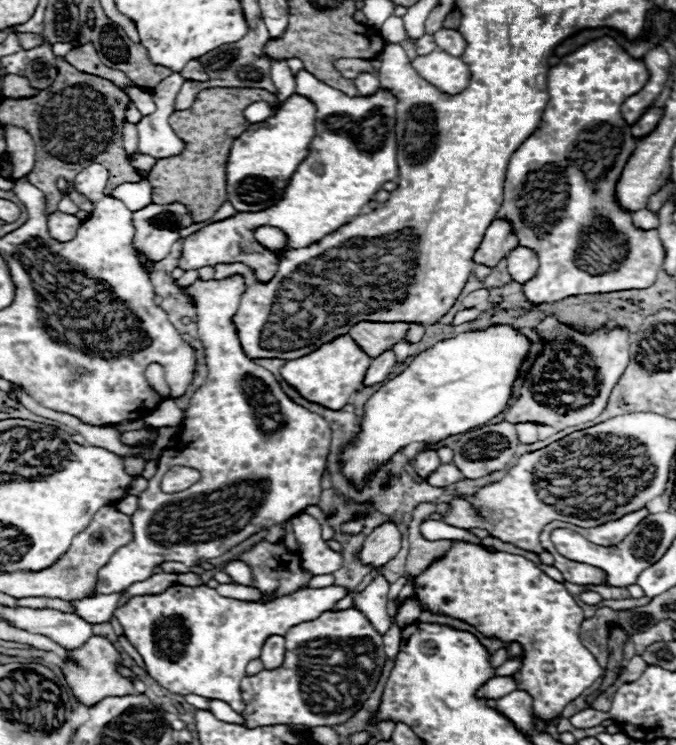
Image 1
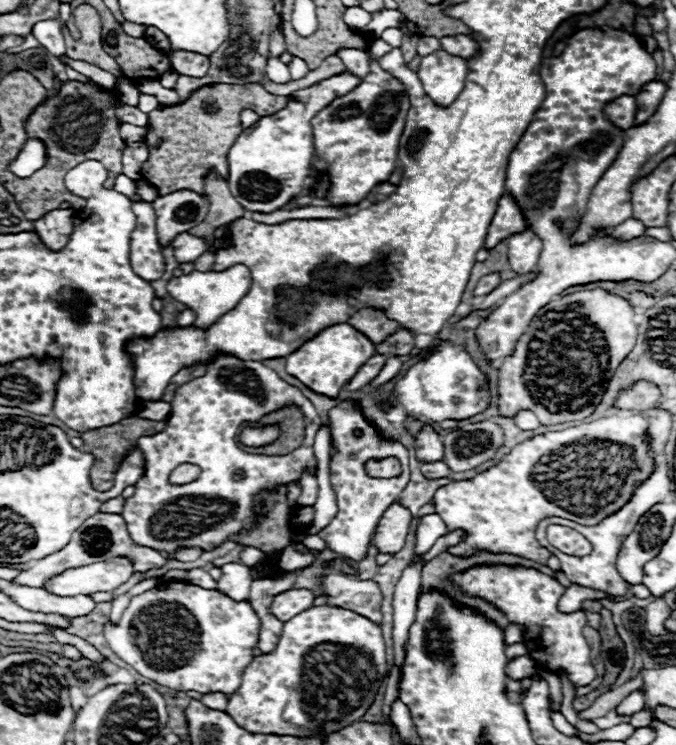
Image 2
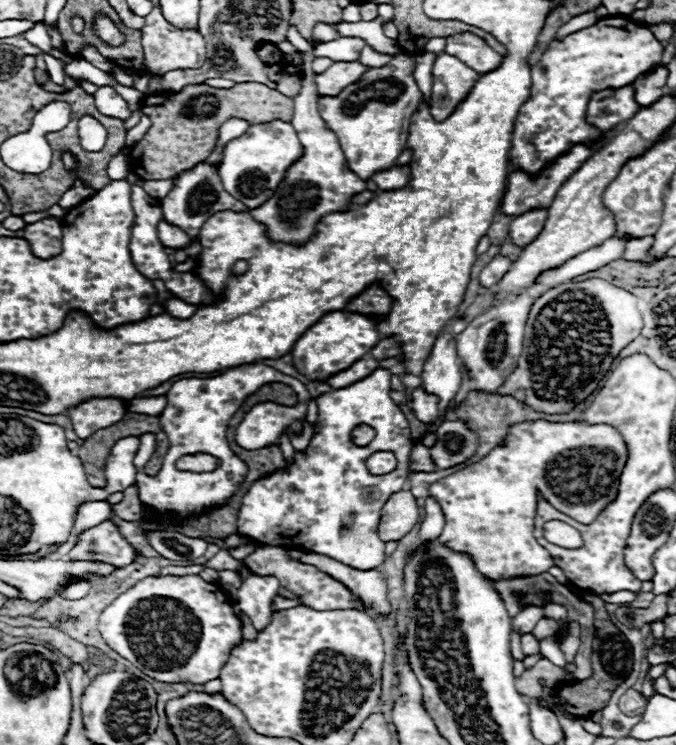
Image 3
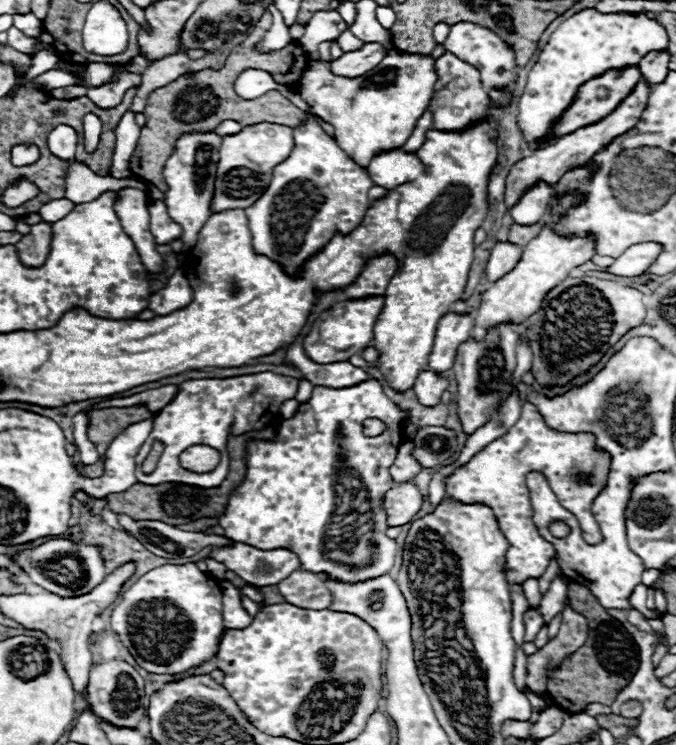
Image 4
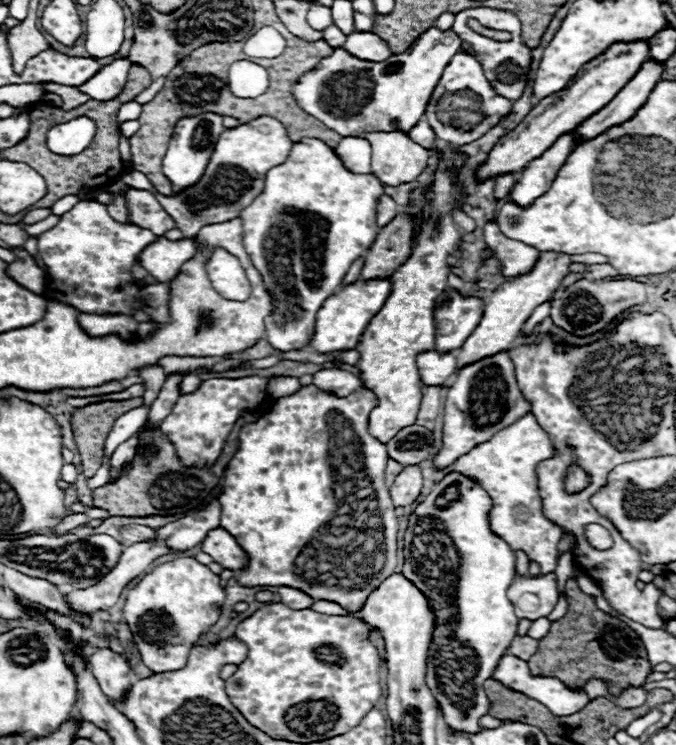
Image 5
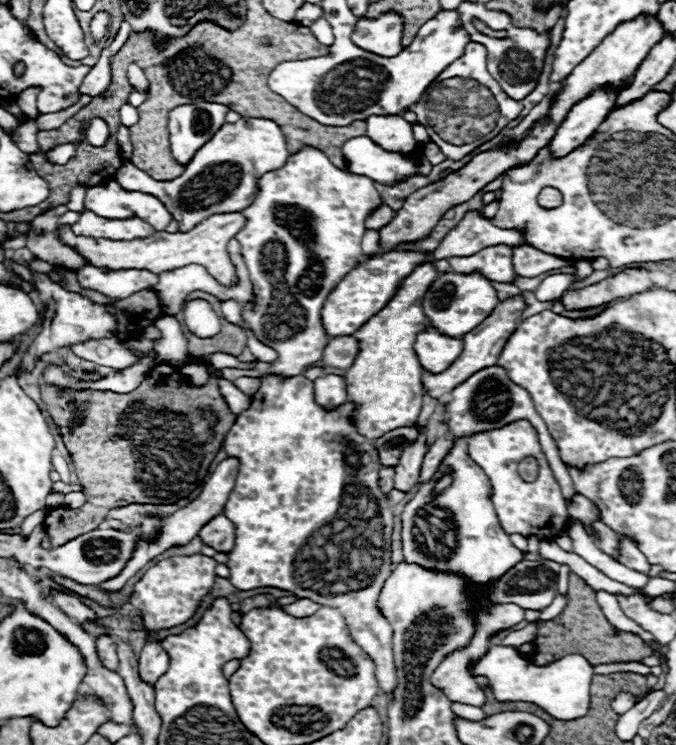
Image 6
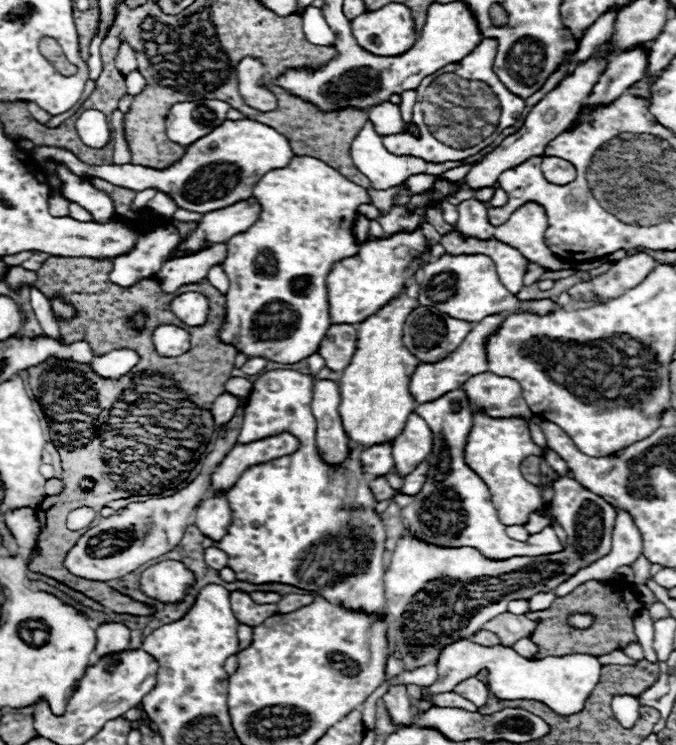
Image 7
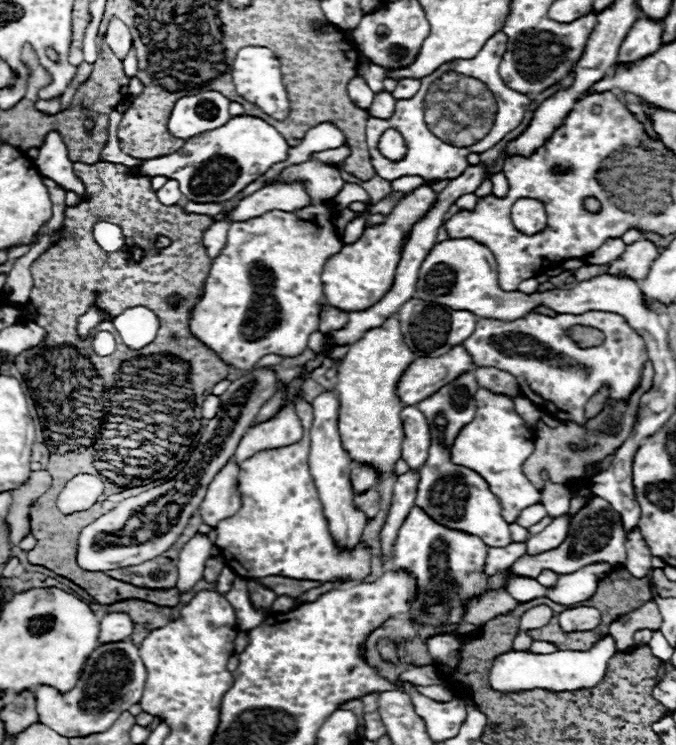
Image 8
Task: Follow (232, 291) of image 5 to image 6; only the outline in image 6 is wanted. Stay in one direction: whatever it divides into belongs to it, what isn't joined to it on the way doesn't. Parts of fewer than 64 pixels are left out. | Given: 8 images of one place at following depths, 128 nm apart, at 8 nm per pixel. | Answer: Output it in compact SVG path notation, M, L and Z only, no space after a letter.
M228 212L228 214L214 214L196 224L188 232L160 232L150 238L136 238L136 240L126 240L126 242L116 242L116 240L94 240L94 238L84 238L84 236L74 236L70 230L70 224L58 226L58 240L66 246L76 246L82 256L86 256L94 266L98 268L146 268L152 272L162 272L168 268L182 268L184 264L204 264L212 276L220 280L220 284L230 284L236 280L234 266L228 258L226 244L232 240L246 224L246 216L242 212Z

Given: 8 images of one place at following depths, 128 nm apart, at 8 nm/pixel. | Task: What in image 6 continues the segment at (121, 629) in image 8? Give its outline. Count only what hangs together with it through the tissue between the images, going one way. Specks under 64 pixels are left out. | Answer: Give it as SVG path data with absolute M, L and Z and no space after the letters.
M96 636L96 652L100 656L100 662L110 668L116 670L118 668L118 654L116 654L116 642L110 636Z

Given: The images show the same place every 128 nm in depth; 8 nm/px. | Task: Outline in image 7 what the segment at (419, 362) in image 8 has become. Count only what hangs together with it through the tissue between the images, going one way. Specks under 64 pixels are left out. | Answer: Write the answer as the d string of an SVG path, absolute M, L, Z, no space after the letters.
M488 316L480 322L474 324L472 332L464 338L464 342L444 360L440 362L432 362L432 364L426 364L426 362L420 362L418 368L414 370L412 378L410 378L410 394L412 398L422 404L422 402L428 402L428 400L436 400L440 398L444 392L450 392L450 390L456 390L460 388L470 376L474 374L480 374L480 372L486 372L488 370L488 362L486 362L486 338L498 330L500 322L504 320L504 316Z

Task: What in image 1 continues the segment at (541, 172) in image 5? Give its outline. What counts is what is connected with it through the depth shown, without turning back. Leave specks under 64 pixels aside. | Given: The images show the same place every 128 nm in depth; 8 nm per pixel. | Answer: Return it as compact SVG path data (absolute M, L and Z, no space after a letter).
M516 246L506 256L506 260L508 260L510 276L520 284L530 280L538 270L538 256L536 256L536 252L532 248L526 248L526 246Z

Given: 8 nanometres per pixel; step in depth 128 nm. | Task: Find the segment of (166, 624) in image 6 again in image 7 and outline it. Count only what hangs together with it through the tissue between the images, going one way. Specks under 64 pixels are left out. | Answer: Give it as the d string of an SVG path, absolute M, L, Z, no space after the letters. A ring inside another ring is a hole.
M208 548L208 550L204 552L204 560L206 560L206 564L212 566L214 570L222 570L222 568L228 566L228 556L226 556L222 550L218 550L218 548ZM178 560L158 562L150 568L146 568L140 578L142 590L148 596L158 598L162 602L180 600L184 596L186 586L190 586L192 582L194 582L194 574L190 570L186 570L184 564Z

